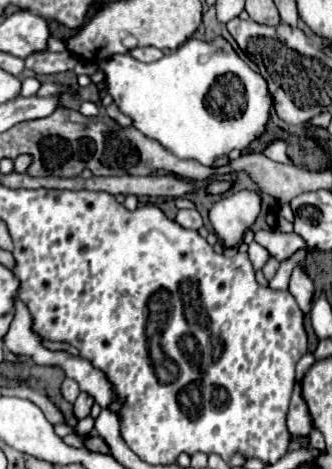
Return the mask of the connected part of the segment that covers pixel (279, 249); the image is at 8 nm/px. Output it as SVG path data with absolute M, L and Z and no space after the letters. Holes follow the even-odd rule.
M261 230L257 236L259 236L257 242L261 242L271 252L271 256L275 256L279 262L289 259L299 248L305 246L305 242L301 240L301 236L295 232L286 234L277 232L277 230L275 232ZM271 234L273 234L273 240L271 240Z

